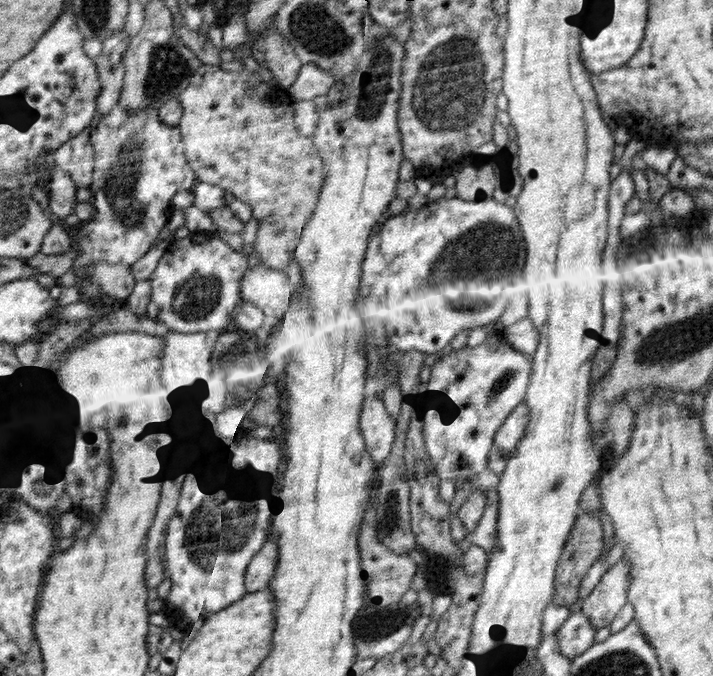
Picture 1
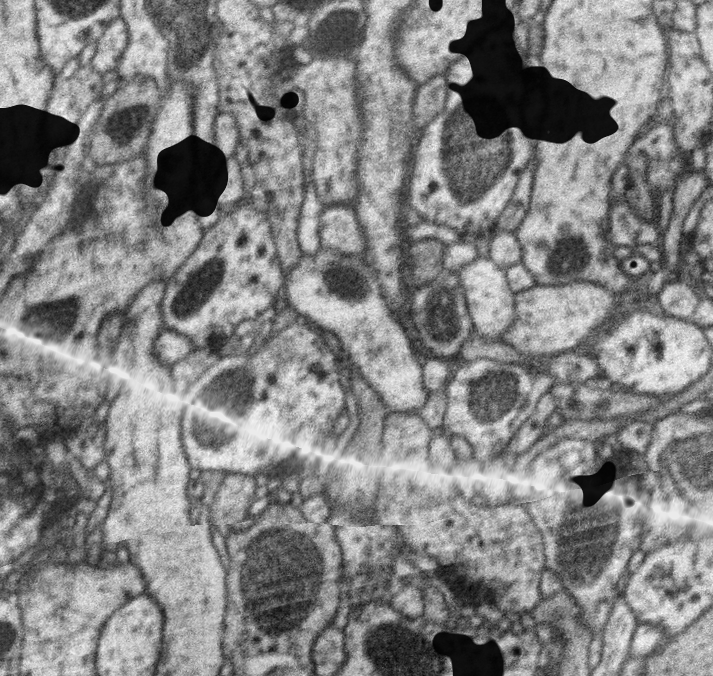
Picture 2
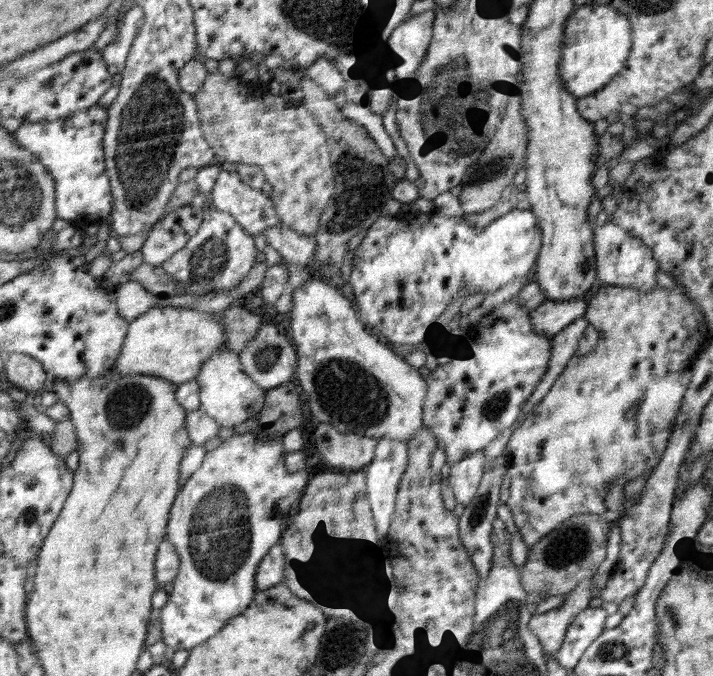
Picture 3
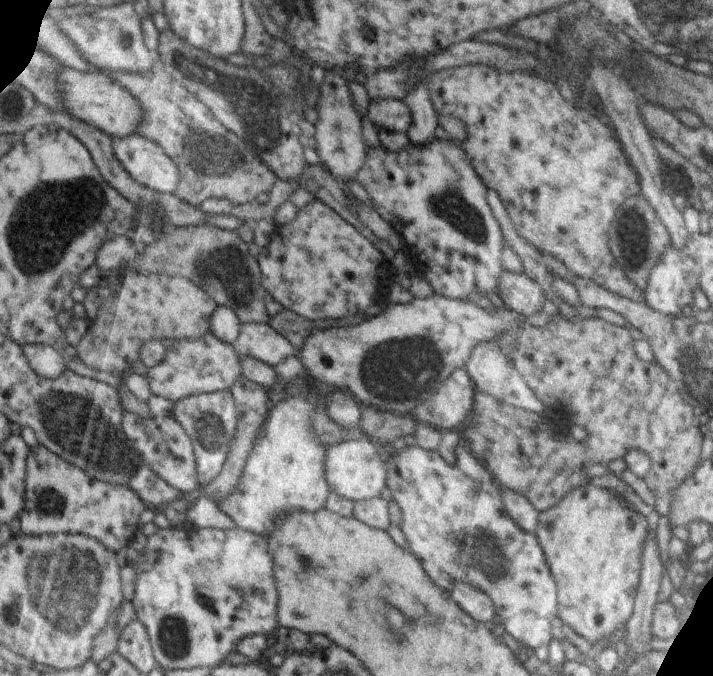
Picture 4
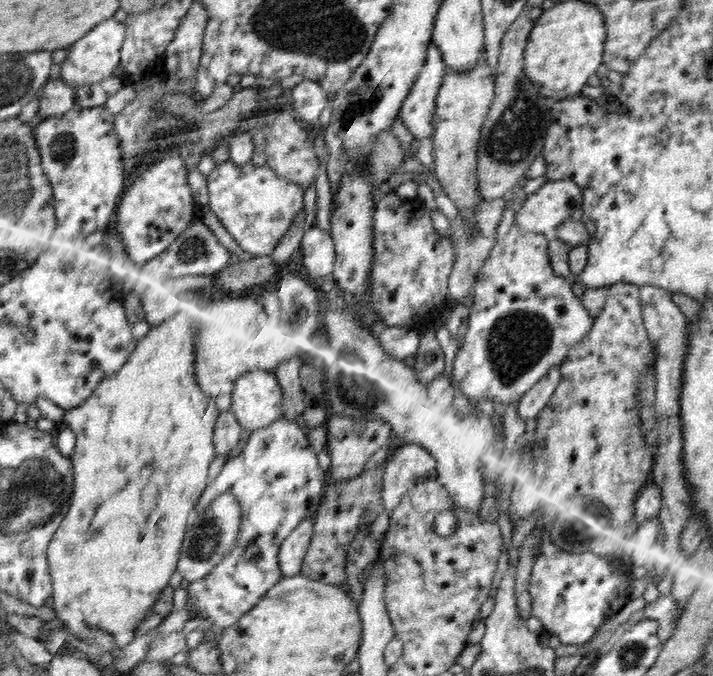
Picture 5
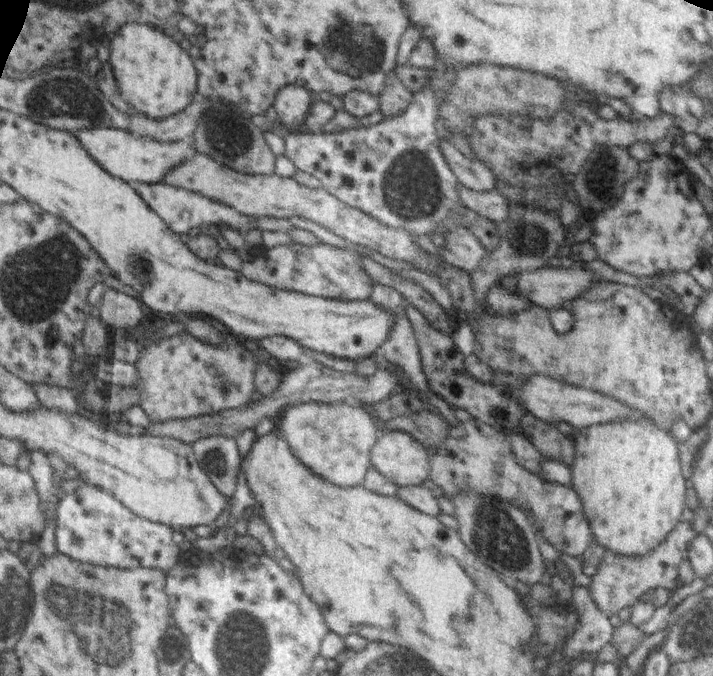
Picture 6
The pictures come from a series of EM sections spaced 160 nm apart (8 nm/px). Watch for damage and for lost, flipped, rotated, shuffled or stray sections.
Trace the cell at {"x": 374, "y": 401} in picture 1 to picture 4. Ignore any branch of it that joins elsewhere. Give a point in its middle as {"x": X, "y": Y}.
{"x": 447, "y": 409}

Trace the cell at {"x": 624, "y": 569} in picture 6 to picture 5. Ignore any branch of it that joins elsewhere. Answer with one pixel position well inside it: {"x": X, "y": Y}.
{"x": 206, "y": 659}

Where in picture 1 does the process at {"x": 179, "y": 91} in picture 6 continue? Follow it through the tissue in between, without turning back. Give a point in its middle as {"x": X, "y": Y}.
{"x": 618, "y": 22}

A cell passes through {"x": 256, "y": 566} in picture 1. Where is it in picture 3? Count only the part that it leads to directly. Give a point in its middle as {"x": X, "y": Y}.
{"x": 270, "y": 573}

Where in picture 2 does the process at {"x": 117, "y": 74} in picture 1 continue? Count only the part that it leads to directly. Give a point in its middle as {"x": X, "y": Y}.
{"x": 615, "y": 636}

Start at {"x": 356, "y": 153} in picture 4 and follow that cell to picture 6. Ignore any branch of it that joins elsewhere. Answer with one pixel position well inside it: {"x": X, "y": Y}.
{"x": 292, "y": 102}

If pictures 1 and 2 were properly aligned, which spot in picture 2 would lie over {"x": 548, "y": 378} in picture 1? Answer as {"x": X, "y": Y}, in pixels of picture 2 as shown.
{"x": 160, "y": 291}

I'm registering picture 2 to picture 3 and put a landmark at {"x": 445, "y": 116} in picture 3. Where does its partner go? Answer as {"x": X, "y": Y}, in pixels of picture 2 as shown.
{"x": 290, "y": 563}

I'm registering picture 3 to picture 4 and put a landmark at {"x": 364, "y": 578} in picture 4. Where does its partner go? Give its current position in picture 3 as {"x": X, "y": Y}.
{"x": 146, "y": 454}

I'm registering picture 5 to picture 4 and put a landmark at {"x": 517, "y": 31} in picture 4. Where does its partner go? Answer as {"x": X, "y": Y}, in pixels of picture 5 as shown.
{"x": 703, "y": 330}

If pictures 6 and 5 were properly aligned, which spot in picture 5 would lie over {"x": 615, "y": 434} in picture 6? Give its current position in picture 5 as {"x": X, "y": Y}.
{"x": 351, "y": 607}

